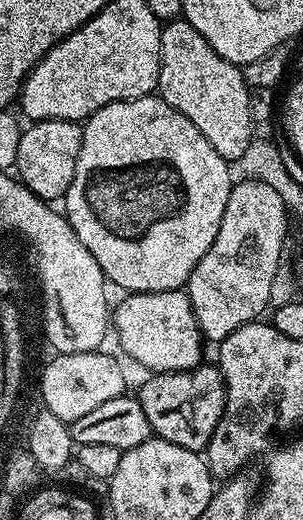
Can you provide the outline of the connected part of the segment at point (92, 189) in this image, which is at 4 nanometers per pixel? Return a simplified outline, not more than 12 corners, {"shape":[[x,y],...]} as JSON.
{"shape":[[160,94],[84,120],[63,214],[112,286],[180,291],[235,182]]}

